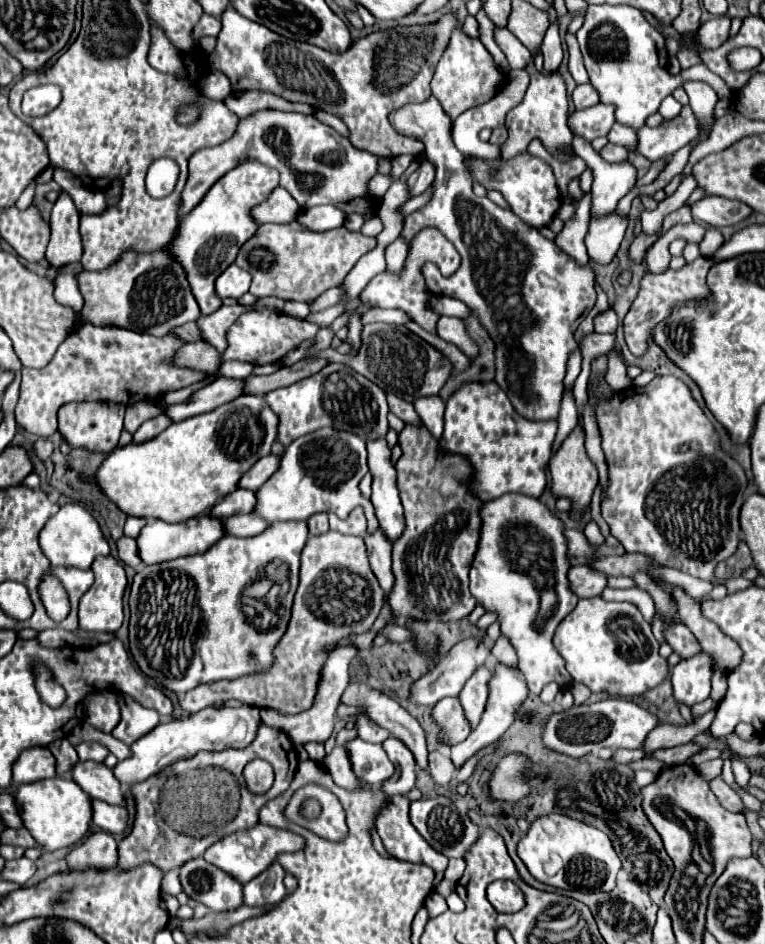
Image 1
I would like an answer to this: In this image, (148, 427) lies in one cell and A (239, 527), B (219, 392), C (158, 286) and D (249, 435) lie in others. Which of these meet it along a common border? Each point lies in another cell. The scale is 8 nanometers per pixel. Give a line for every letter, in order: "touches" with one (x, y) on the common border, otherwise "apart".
A: apart
B: touches (168, 417)
C: apart
D: touches (153, 437)

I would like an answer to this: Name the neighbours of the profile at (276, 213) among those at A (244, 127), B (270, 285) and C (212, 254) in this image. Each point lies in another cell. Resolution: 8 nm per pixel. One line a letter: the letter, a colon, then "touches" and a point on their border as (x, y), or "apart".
A: touches (291, 195)
B: touches (278, 223)
C: touches (260, 203)

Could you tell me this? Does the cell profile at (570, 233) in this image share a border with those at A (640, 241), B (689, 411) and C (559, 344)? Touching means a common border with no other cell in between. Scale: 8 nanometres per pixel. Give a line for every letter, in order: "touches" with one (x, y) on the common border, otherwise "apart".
A: apart
B: apart
C: touches (569, 255)

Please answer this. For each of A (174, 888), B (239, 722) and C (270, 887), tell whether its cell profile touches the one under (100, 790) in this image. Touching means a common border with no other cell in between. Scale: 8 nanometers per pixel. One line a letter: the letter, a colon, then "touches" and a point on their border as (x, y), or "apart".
A: apart
B: touches (117, 779)
C: apart

